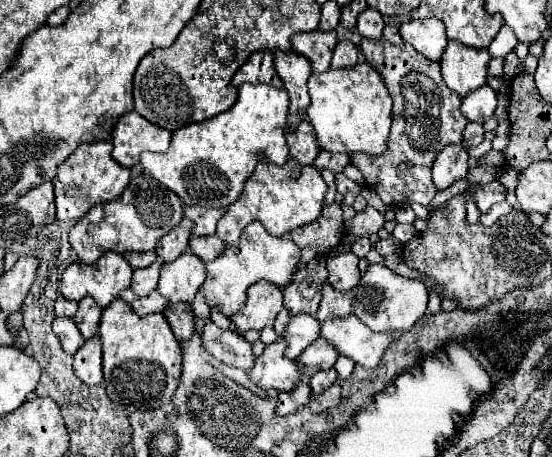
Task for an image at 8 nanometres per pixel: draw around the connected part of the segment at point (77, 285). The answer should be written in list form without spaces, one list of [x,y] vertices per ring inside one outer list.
[[[108,251],[94,265],[84,265],[84,263],[68,265],[62,275],[62,295],[70,301],[80,301],[82,297],[90,295],[100,307],[106,307],[110,301],[118,297],[122,289],[130,287],[130,281],[132,281],[132,267],[128,265],[128,261],[120,253]]]

